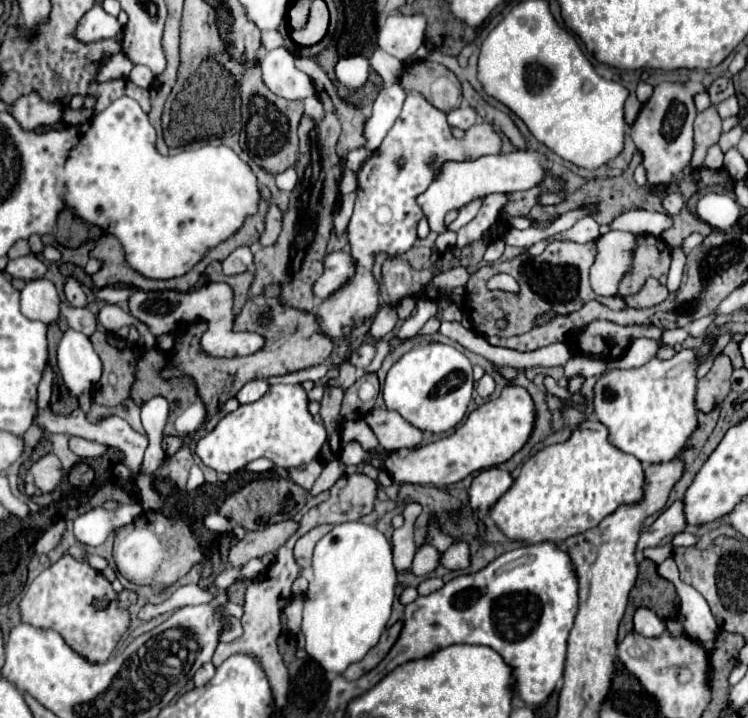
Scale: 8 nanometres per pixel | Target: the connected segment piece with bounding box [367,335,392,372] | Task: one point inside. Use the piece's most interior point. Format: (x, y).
(382, 346)

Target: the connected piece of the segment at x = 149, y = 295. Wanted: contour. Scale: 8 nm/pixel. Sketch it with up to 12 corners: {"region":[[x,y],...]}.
{"region":[[232,287],[140,291],[130,313],[152,333],[206,321],[212,357],[252,355],[264,337],[232,330]]}

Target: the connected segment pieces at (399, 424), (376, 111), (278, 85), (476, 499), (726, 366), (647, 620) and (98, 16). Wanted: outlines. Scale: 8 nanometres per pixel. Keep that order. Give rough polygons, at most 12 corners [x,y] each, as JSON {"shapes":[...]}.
{"shapes":[[[372,409],[366,423],[388,453],[412,449],[422,431],[388,409]],[[386,85],[364,121],[364,149],[378,149],[404,103]],[[280,47],[262,59],[266,87],[284,99],[314,95],[312,81]],[[490,467],[474,477],[470,507],[484,519],[510,489],[512,475]],[[718,355],[696,383],[696,411],[710,413],[730,393],[732,365]],[[646,607],[634,615],[634,631],[644,637],[660,637],[664,621]],[[102,5],[78,21],[74,37],[82,43],[112,39],[122,25]]]}

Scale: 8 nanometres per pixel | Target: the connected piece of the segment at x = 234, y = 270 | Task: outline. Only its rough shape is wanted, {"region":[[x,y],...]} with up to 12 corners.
{"region":[[238,247],[222,261],[224,275],[254,267],[252,249]]}

